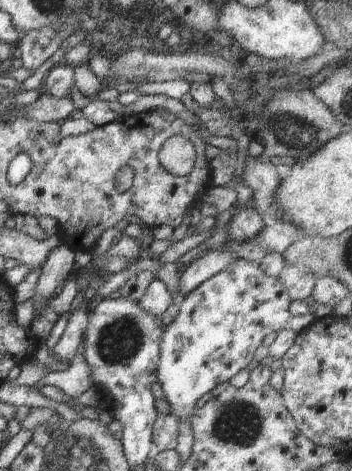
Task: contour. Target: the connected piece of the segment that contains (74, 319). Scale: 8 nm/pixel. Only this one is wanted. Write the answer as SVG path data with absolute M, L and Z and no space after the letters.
M83 302L82 305L76 308L72 316L70 316L67 328L57 346L50 349L51 354L58 356L65 364L70 363L76 357L80 346L83 344L89 324L87 310L90 304L91 302Z

